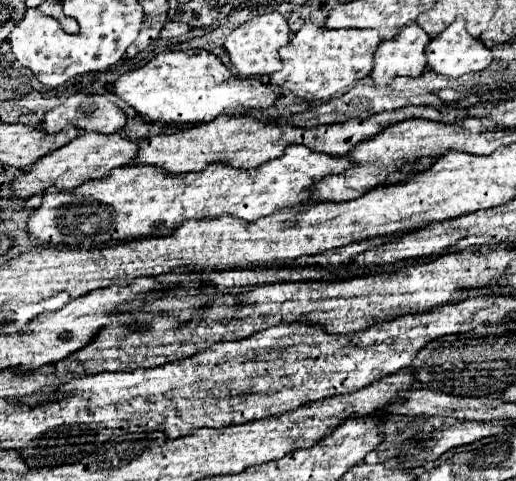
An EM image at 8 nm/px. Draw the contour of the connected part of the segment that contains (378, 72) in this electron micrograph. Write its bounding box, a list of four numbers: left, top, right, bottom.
[371,22,431,86]

